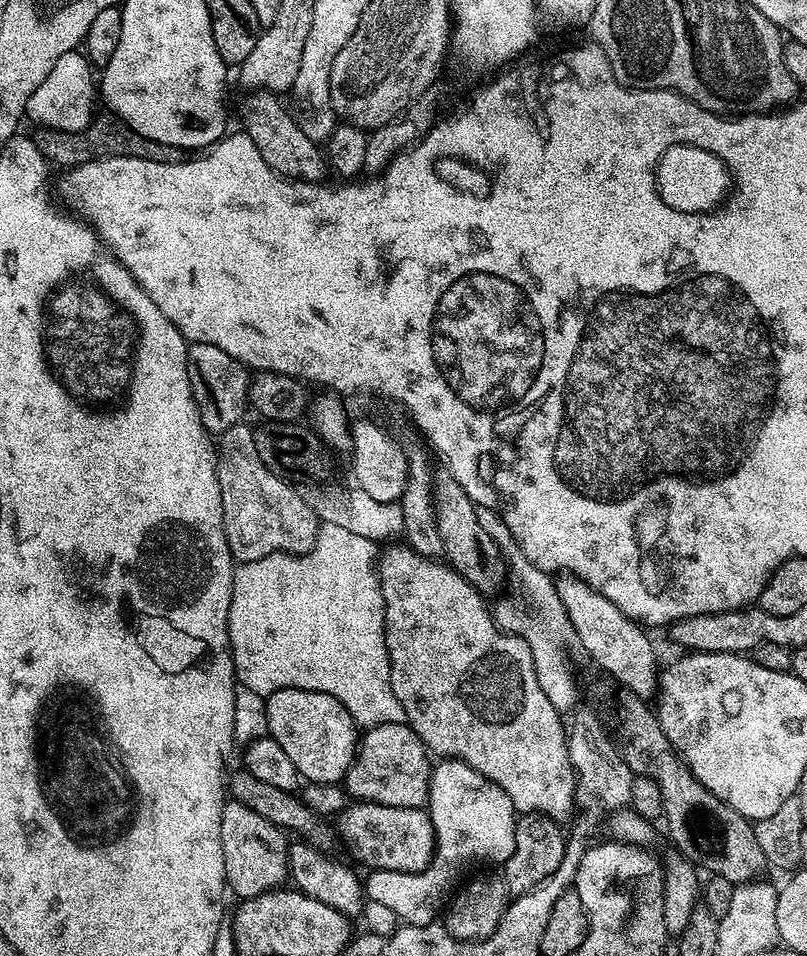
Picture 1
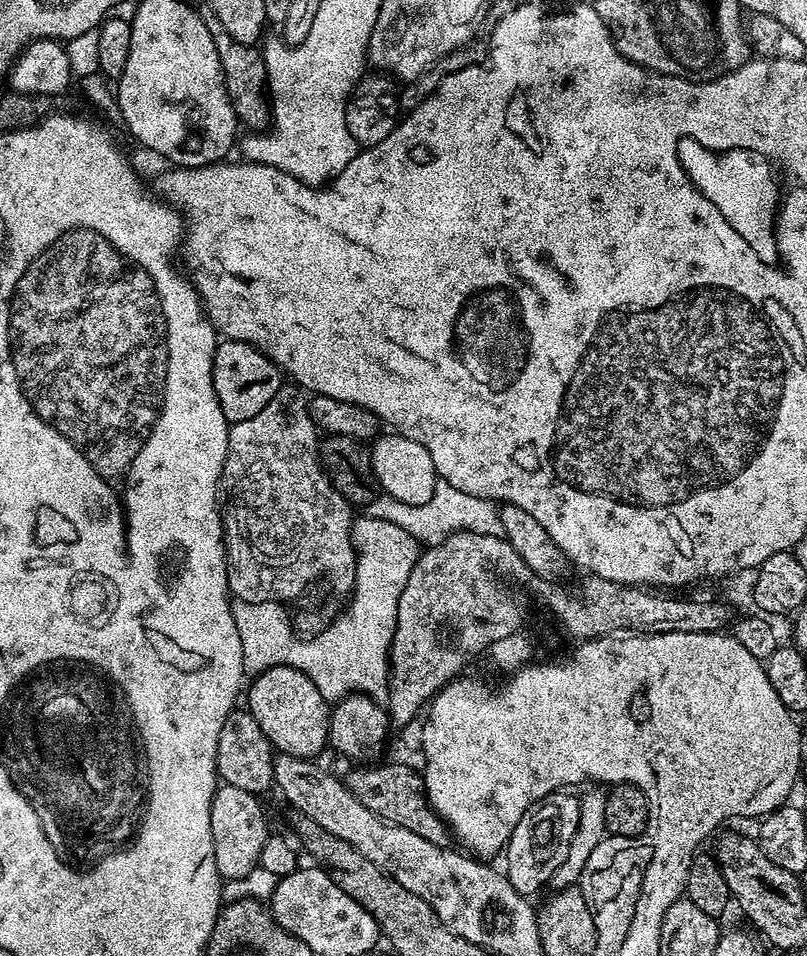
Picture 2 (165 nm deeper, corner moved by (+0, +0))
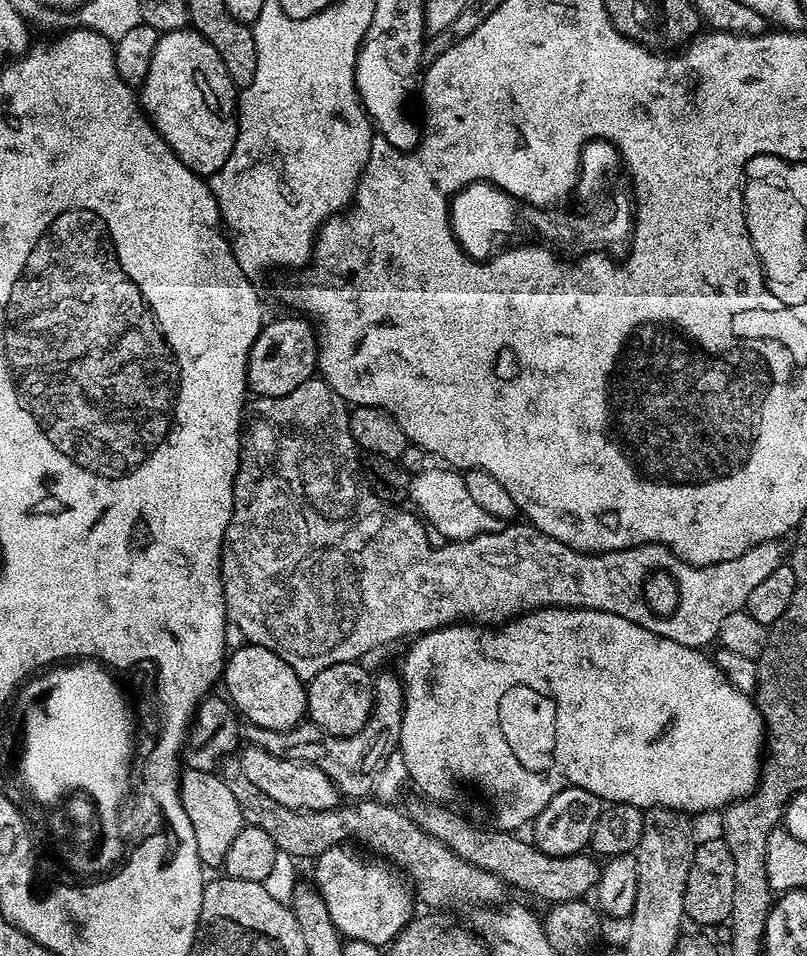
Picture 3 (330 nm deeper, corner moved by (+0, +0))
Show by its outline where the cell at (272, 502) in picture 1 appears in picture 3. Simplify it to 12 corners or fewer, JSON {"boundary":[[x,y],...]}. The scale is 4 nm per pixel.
{"boundary":[[323,378],[253,399],[227,623],[298,678],[538,608],[703,649],[785,563],[435,548]]}

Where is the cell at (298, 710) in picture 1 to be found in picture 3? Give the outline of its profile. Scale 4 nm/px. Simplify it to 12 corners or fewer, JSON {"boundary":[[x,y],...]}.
{"boundary":[[246,642],[225,659],[227,699],[248,724],[285,732],[307,717],[294,670]]}

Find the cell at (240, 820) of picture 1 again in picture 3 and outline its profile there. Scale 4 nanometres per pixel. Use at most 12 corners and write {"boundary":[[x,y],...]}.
{"boundary":[[185,767],[180,801],[201,865],[219,869],[246,827],[216,772]]}

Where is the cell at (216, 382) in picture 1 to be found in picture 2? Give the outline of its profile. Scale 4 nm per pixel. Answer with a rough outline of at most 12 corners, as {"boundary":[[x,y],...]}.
{"boundary":[[227,338],[214,394],[229,425],[254,418],[282,386],[280,367]]}

